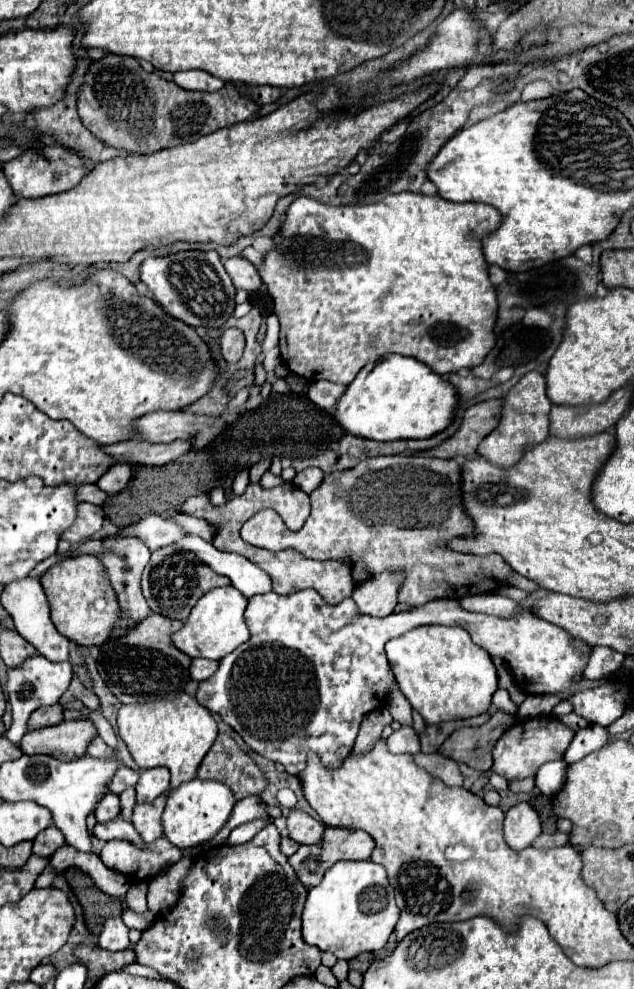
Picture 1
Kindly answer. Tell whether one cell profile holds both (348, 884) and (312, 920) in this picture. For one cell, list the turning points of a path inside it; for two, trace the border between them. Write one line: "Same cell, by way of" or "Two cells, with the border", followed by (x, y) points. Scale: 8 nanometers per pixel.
Same cell, by way of (332, 899)

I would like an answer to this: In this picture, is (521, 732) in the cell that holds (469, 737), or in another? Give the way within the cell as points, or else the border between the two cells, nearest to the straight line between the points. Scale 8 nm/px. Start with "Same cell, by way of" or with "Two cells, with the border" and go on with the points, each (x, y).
Two cells, with the border (490, 771), (493, 765), (492, 751), (494, 749), (495, 744), (503, 735), (503, 733), (506, 730), (508, 730), (509, 727), (511, 727), (518, 720)

